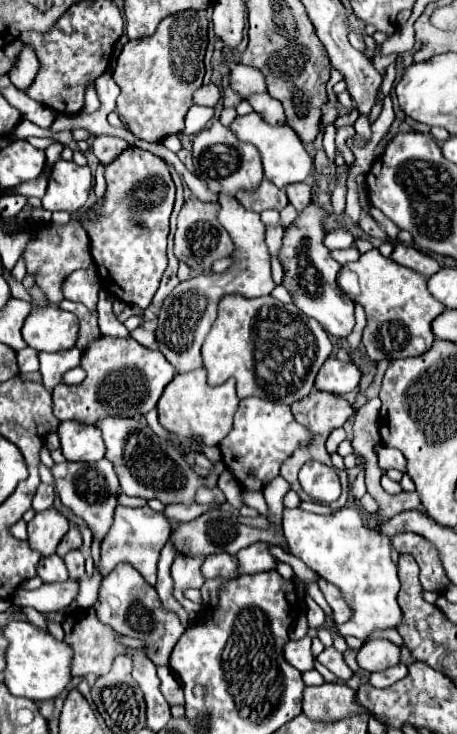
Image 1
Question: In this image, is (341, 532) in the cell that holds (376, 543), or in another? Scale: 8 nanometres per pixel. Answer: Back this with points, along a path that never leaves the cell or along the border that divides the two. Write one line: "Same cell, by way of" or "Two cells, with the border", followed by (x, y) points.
Same cell, by way of (356, 542)

